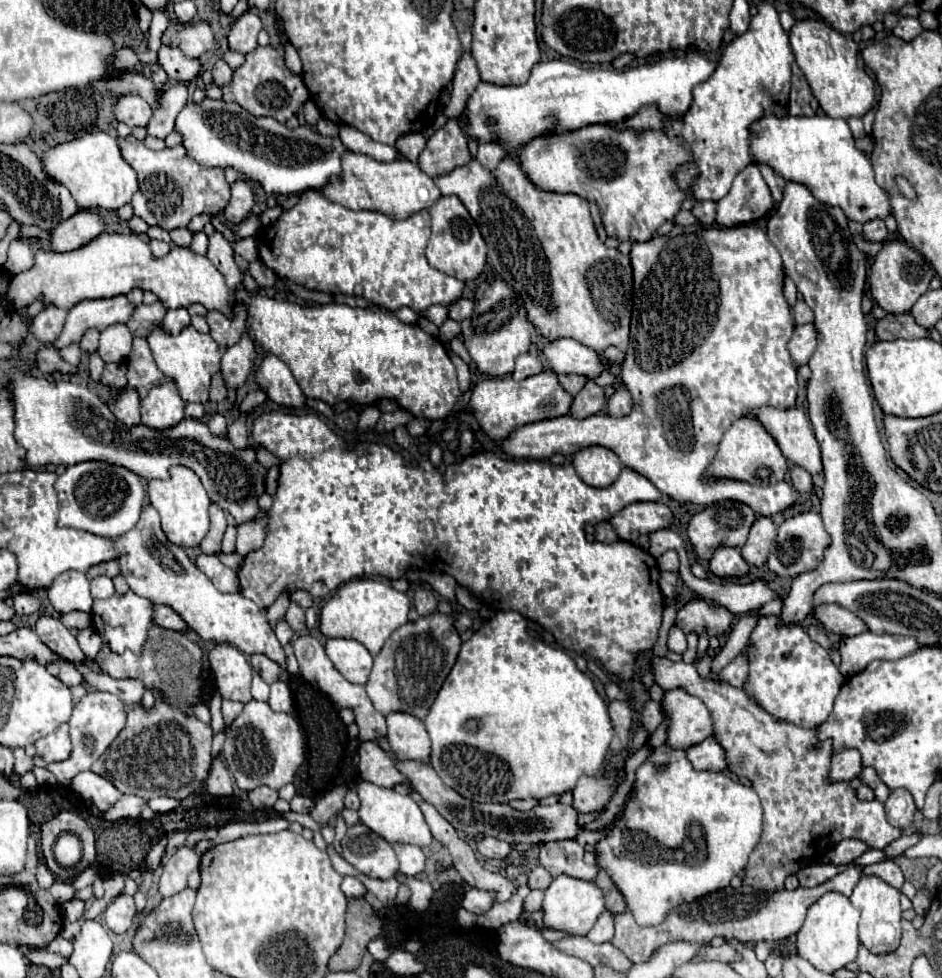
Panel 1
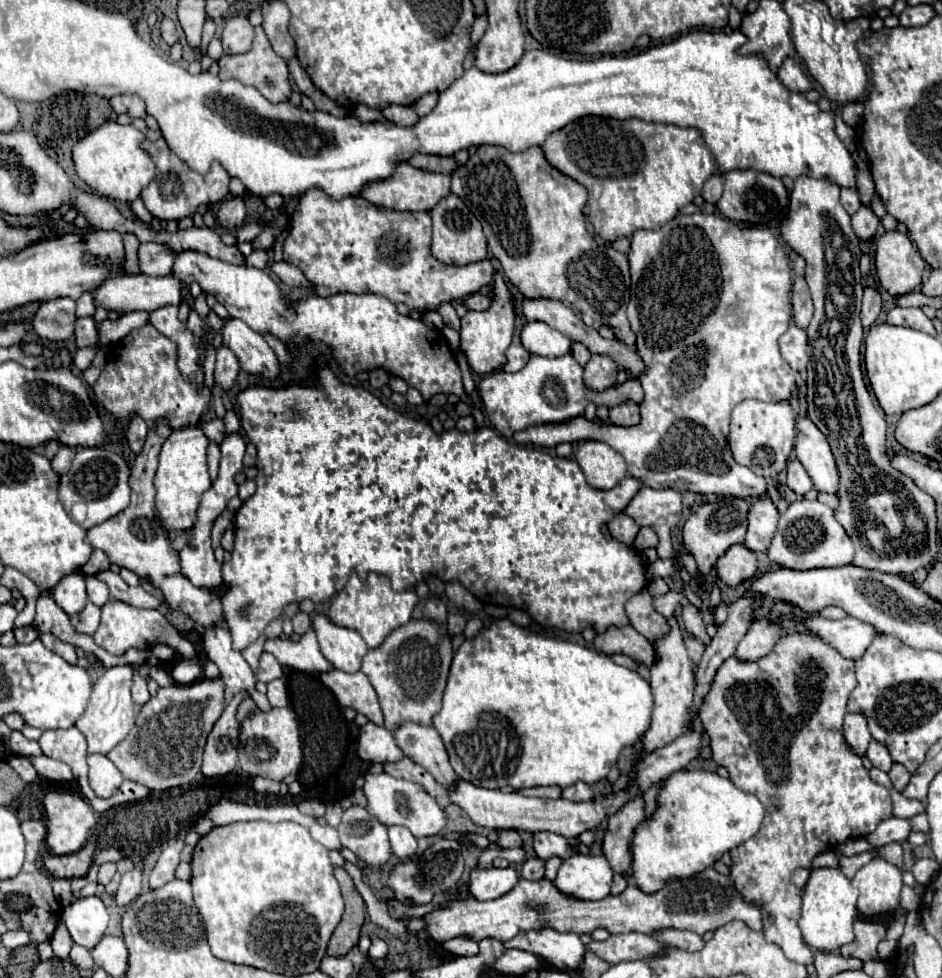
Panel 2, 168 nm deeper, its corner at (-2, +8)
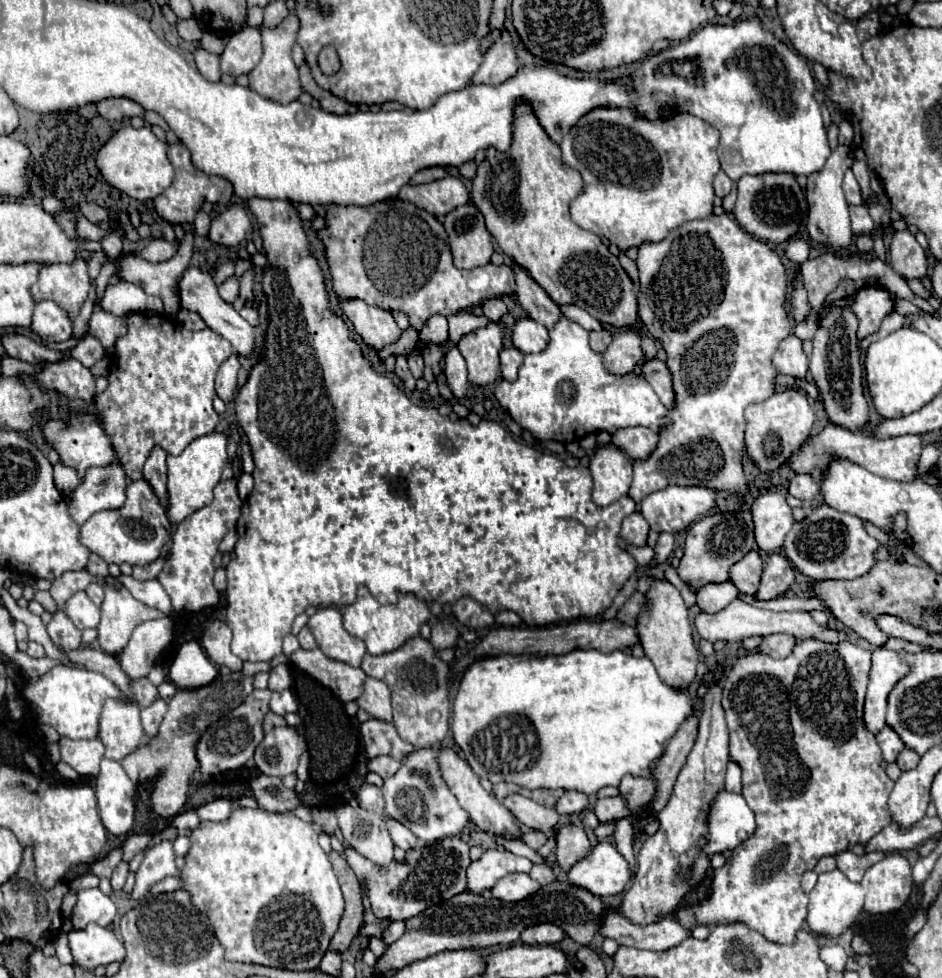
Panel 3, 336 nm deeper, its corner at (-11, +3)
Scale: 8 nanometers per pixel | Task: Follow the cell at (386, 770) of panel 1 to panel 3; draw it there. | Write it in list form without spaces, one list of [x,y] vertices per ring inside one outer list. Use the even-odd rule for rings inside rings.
[[[368,720],[360,726],[360,734],[366,746],[368,758],[390,756],[396,760],[404,760],[410,752],[414,752],[414,746],[404,742],[390,722]]]

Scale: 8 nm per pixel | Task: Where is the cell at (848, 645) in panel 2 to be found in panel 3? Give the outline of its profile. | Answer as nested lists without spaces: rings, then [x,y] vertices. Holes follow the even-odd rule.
[[[740,600],[730,602],[724,610],[716,612],[716,614],[698,614],[696,630],[704,640],[710,640],[710,642],[716,642],[716,640],[738,642],[738,640],[744,640],[750,636],[768,636],[774,632],[784,632],[798,640],[810,638],[810,640],[820,640],[820,642],[828,642],[828,644],[846,642],[846,634],[842,630],[818,624],[810,612],[770,612],[770,610],[760,610],[752,604],[744,604]]]

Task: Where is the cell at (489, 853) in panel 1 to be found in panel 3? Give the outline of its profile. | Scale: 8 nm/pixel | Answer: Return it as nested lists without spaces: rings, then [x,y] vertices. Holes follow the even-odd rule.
[[[526,832],[524,836],[520,836],[522,838],[522,842],[526,844],[526,846],[530,846],[530,848],[534,848],[534,850],[538,850],[544,842],[546,842],[546,836],[544,834],[540,834],[540,832]]]

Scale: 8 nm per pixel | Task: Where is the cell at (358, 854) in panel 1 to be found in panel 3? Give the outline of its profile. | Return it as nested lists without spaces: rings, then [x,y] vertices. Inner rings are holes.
[[[340,806],[336,810],[342,836],[350,846],[378,866],[388,866],[394,858],[394,844],[386,830],[384,816],[366,808]]]

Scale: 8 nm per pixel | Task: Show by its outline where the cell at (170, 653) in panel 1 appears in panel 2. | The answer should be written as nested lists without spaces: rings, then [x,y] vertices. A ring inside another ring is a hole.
[[[107,601],[101,607],[101,625],[93,633],[93,639],[99,647],[103,647],[105,651],[109,651],[113,655],[123,655],[131,647],[147,649],[155,641],[167,643],[179,653],[183,643],[185,643],[185,639],[171,625],[171,621],[163,615],[163,611],[159,611],[159,609],[139,609],[139,607],[131,607],[127,603],[119,603],[119,601]]]

